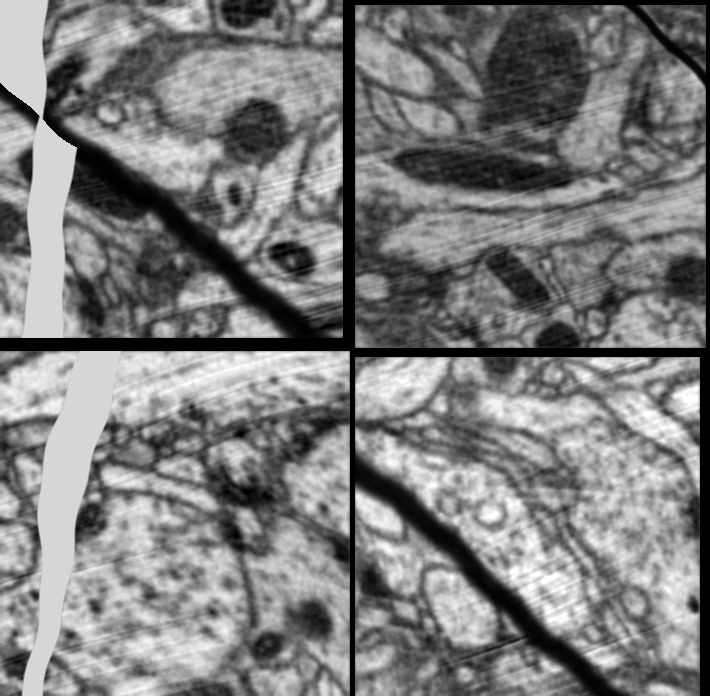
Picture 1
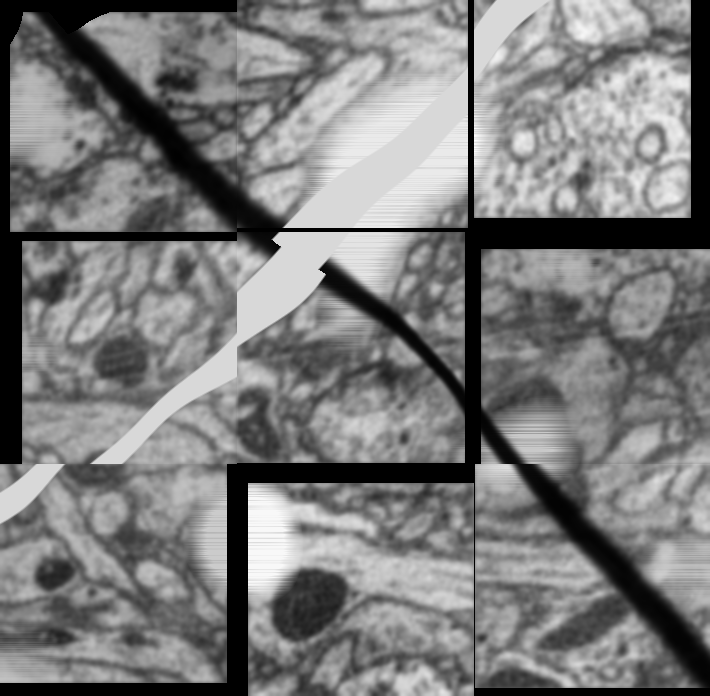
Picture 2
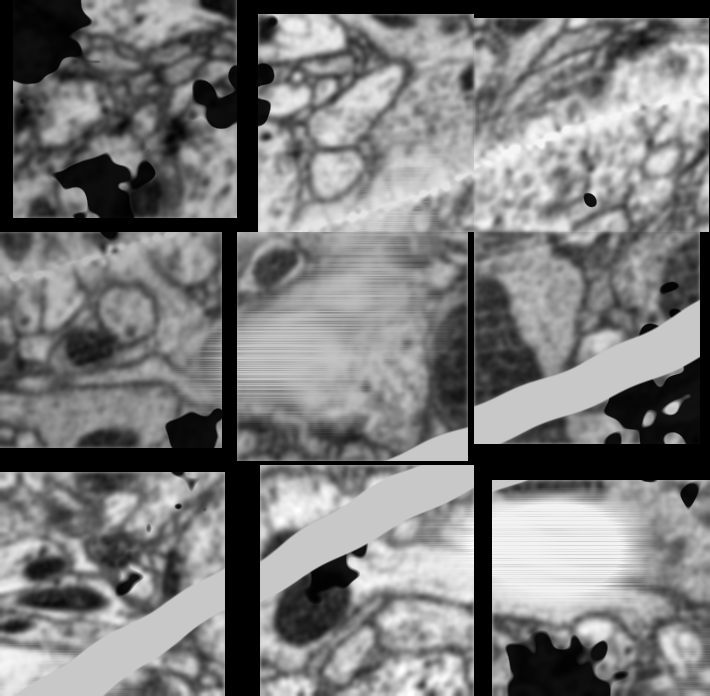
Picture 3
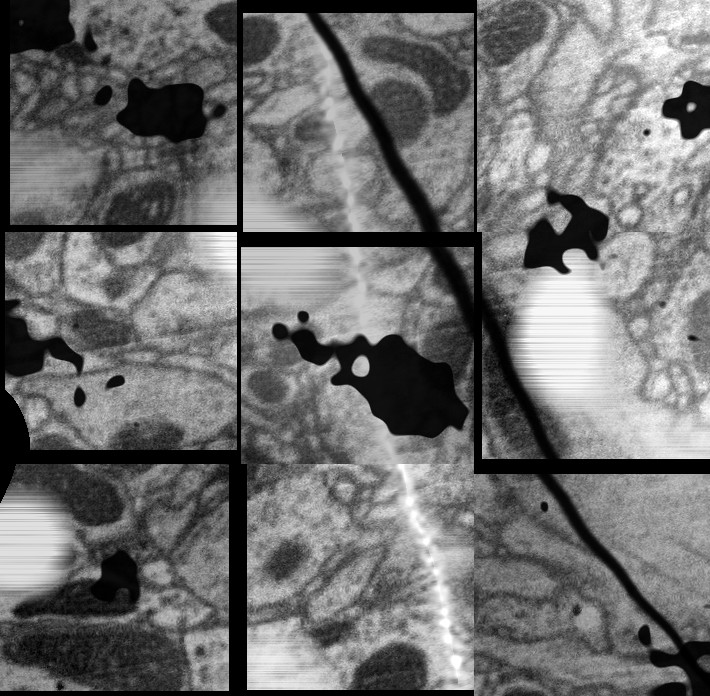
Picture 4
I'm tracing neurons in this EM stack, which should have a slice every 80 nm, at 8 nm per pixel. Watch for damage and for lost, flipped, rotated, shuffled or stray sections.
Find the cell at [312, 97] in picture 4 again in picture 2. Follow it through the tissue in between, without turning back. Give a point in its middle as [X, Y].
[225, 146]

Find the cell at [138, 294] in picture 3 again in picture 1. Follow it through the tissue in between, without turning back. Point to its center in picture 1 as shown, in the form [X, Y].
[275, 687]

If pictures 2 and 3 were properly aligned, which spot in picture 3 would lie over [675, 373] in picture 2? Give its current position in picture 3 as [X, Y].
[619, 281]

